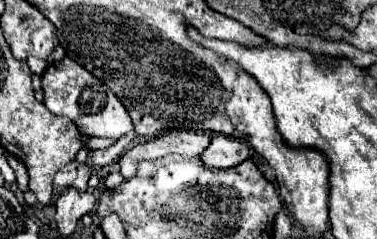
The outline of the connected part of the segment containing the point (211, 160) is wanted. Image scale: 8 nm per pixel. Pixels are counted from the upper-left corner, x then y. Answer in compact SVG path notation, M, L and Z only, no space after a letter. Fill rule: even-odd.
M220 135L220 137L212 137L212 141L208 143L208 149L204 149L204 153L200 155L200 159L204 161L206 167L218 167L218 169L226 169L226 167L234 167L240 165L242 161L246 161L250 155L248 145Z

